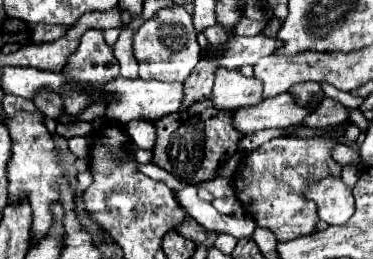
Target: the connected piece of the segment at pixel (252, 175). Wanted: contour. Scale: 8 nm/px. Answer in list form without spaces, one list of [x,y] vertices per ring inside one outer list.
[[[347,120],[321,136],[273,138],[241,160],[241,166],[237,168],[235,194],[243,204],[243,210],[253,216],[257,226],[269,228],[277,242],[293,240],[317,230],[317,206],[311,200],[305,200],[301,192],[309,184],[323,180],[323,176],[341,176],[341,166],[331,158],[331,150],[339,144],[349,126],[351,122]]]

